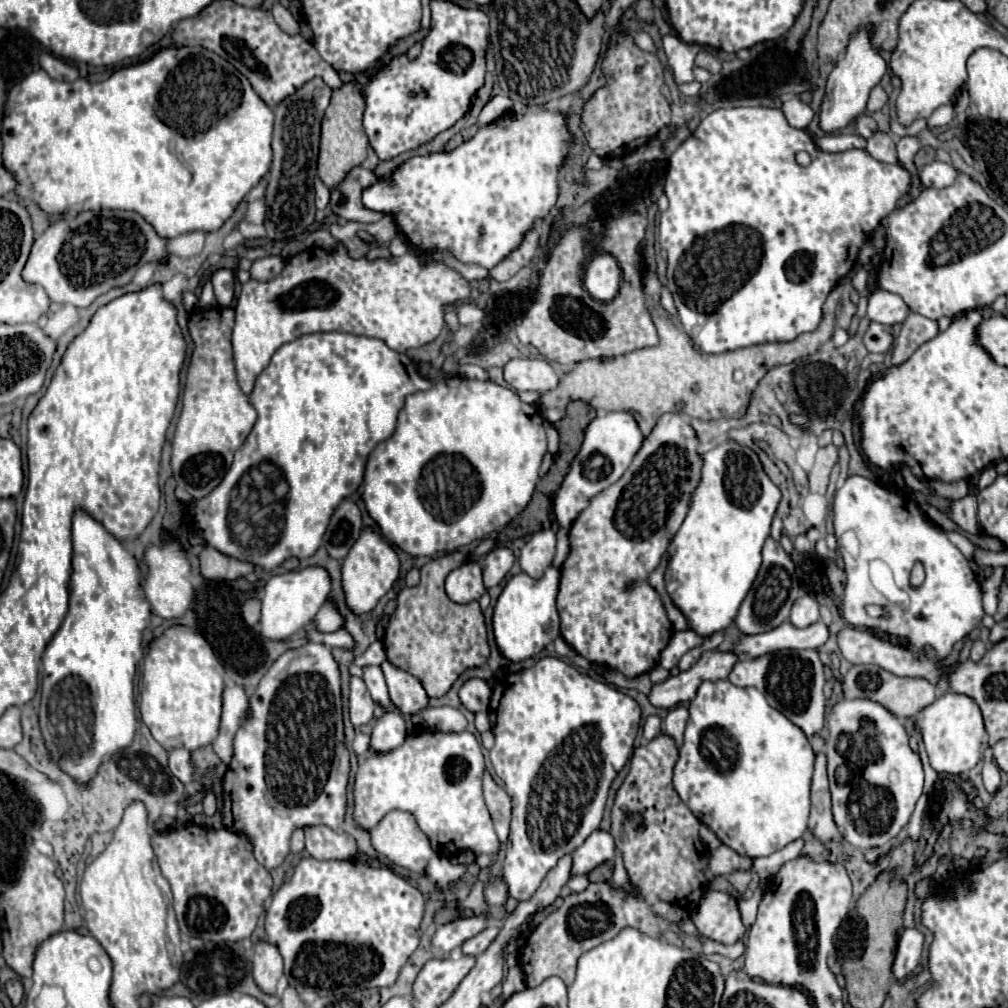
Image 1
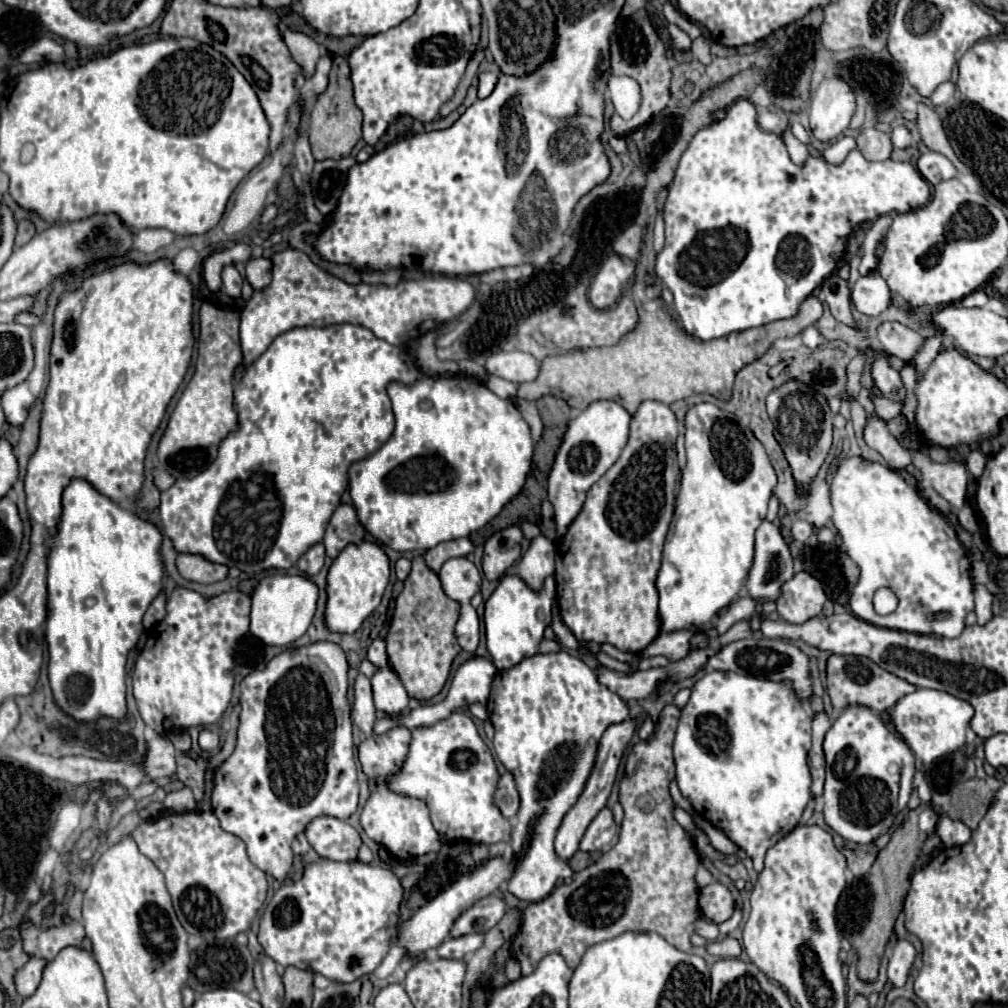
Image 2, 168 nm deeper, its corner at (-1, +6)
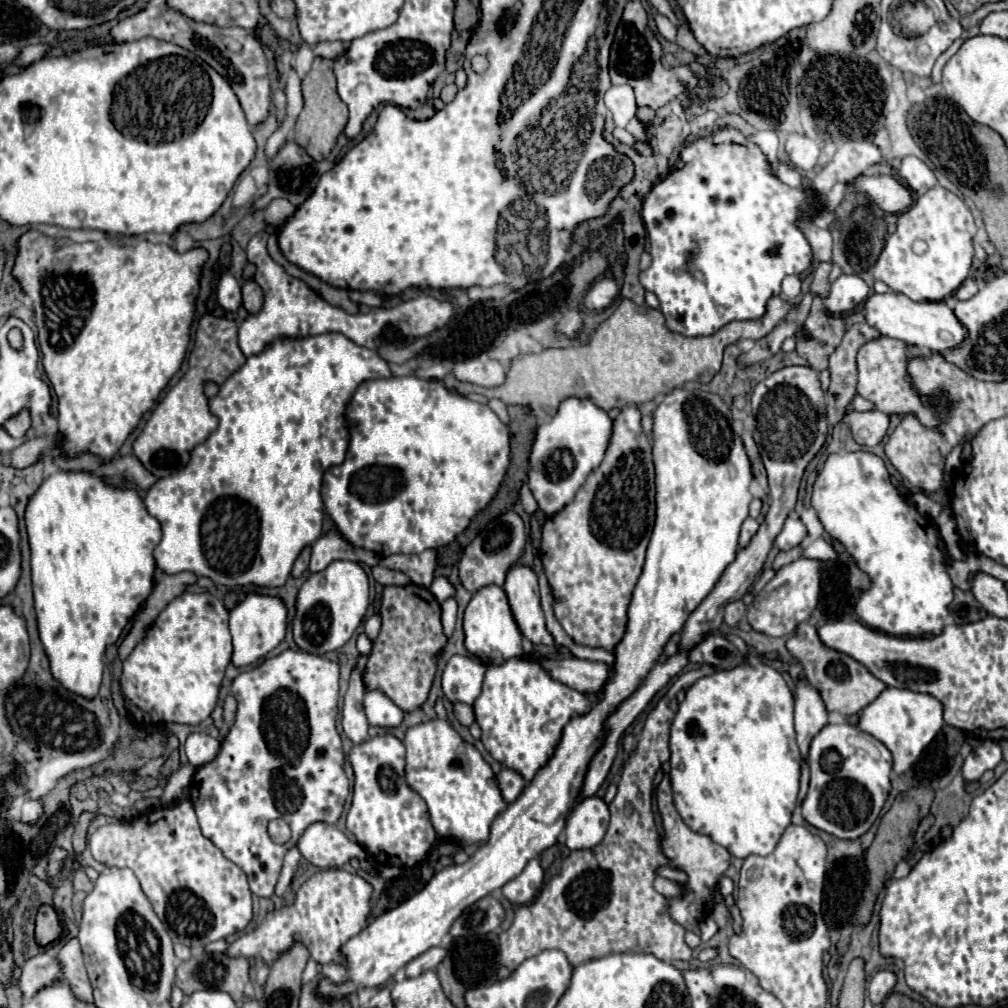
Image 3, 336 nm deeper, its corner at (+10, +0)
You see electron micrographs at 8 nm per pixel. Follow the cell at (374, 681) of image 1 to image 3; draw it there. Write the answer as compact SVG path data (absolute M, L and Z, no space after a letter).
M378 690L366 692L364 710L366 710L368 722L372 726L394 728L394 726L400 726L400 722L404 717L404 712L400 708L396 708L396 704L388 696L378 692Z

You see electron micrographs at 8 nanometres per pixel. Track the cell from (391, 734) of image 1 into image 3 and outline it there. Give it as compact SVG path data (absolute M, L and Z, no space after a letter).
M392 734L374 736L352 748L350 764L356 780L346 828L356 836L356 842L366 846L380 864L412 868L422 862L436 842L436 832L426 802L406 782L404 744Z

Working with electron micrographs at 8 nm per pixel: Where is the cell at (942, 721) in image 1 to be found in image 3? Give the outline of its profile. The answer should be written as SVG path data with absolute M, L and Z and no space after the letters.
M886 688L874 702L870 702L858 718L858 728L880 740L892 754L892 770L896 774L906 772L922 754L922 750L934 740L944 726L942 704L932 694L912 692L906 688Z

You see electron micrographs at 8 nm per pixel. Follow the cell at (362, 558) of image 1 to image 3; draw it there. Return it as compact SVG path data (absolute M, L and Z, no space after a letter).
M334 560L324 572L310 574L296 598L296 614L292 620L292 636L302 652L324 656L344 646L356 632L368 608L368 576L350 560Z

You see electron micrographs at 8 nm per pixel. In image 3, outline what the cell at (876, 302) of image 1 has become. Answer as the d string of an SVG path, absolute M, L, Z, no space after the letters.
M840 274L830 284L830 292L824 298L824 306L830 314L844 314L854 310L858 304L862 304L868 294L870 294L870 288L860 276Z

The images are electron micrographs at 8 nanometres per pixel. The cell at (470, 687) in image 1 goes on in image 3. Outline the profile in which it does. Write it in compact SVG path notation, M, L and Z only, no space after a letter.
M452 656L442 674L444 696L450 702L472 704L480 694L484 672L486 666L476 660L468 656Z

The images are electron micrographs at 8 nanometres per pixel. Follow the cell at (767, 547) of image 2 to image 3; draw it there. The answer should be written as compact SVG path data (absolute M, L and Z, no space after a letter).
M746 518L744 520L744 524L742 524L742 528L740 528L740 546L744 548L744 544L748 544L748 540L756 534L756 528L758 528L760 524L754 520L754 518Z

